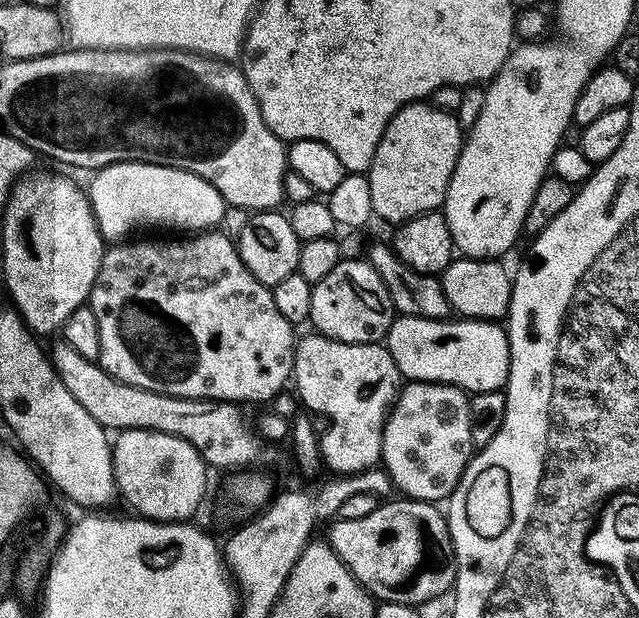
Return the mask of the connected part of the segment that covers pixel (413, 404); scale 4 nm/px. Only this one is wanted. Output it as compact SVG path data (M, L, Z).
M413 380L401 387L384 421L380 458L393 487L407 499L444 502L458 486L474 455L469 399L469 393L449 384Z

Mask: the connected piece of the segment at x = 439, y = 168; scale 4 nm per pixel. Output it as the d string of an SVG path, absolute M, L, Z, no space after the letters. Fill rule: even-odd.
M430 102L402 106L402 110L390 118L366 173L373 217L399 226L427 212L437 211L446 198L465 135L465 129L460 127L453 113L438 110Z

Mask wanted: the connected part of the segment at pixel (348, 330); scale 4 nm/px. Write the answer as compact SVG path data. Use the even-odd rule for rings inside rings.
M342 258L326 278L312 285L312 297L310 298L310 324L319 335L329 336L338 342L350 342L351 344L374 344L383 341L387 337L394 319L392 299L382 282L378 278L378 270L370 266L367 259L348 260Z

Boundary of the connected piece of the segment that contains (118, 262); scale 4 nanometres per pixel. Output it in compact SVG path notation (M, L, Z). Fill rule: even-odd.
M209 230L207 232L198 232L195 234L185 235L183 238L176 238L180 240L136 240L140 238L128 238L123 242L116 242L105 251L102 258L102 266L98 270L98 278L92 287L92 293L89 294L86 303L94 310L94 318L98 318L98 334L102 338L102 350L100 351L99 365L105 369L116 380L130 386L141 388L142 390L161 392L164 395L181 396L186 399L196 400L212 400L212 401L233 401L252 404L255 400L264 400L264 402L271 401L272 397L278 393L285 391L286 385L292 380L292 363L296 357L296 342L298 339L297 333L294 331L294 326L290 322L286 322L286 318L282 318L278 306L274 306L274 298L272 297L272 289L269 285L258 282L258 278L254 278L254 274L250 274L250 270L246 270L246 262L242 262L240 252L236 249L236 240L233 237L228 237L226 233L221 230Z

